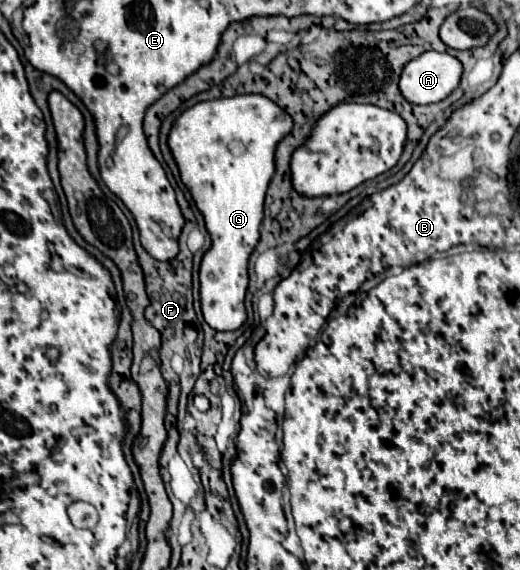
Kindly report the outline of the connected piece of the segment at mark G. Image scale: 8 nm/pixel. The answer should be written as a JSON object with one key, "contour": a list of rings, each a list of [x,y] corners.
{"contour":[[[238,94],[232,98],[198,102],[184,110],[168,134],[168,146],[180,168],[180,178],[190,190],[196,208],[202,212],[212,238],[212,246],[200,264],[200,306],[204,320],[214,330],[238,330],[246,320],[244,294],[248,286],[248,258],[260,238],[264,196],[274,174],[274,150],[290,130],[292,118],[272,100],[260,94]]]}

